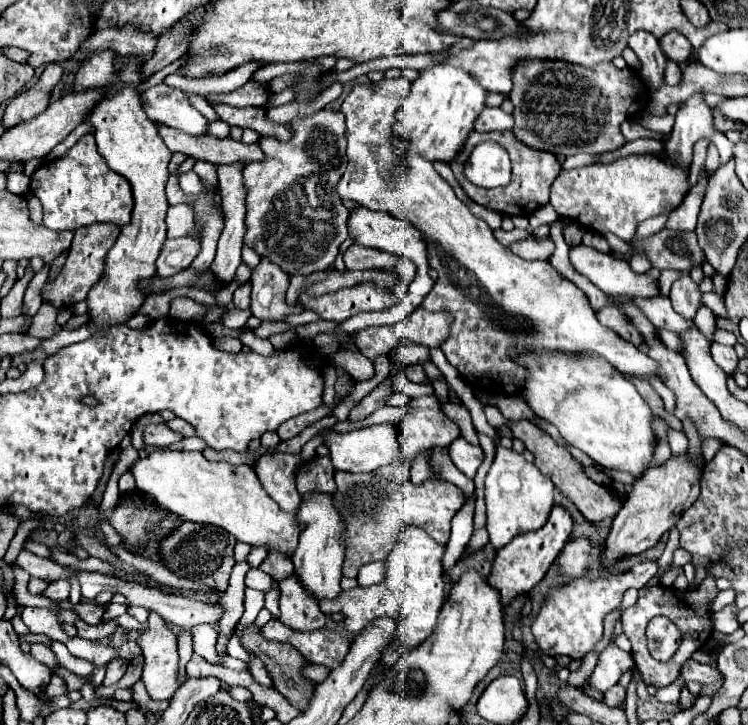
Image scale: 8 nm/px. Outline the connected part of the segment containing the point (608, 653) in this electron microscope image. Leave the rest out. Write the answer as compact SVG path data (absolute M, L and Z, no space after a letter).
M610 644L606 650L602 650L598 658L598 666L594 668L588 686L596 688L598 692L606 692L614 684L618 684L620 676L634 666L632 656L628 652L622 652L616 644Z

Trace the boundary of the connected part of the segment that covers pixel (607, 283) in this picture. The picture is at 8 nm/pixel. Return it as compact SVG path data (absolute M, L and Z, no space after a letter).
M578 244L570 248L570 262L574 266L576 272L580 272L582 276L586 276L594 286L598 286L602 292L610 294L610 296L652 296L654 292L658 292L658 280L648 278L646 274L636 274L630 264L626 264L626 260L614 260L614 256L598 252L596 248Z

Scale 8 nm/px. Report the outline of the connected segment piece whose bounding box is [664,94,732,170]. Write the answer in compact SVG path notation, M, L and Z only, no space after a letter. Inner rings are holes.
M702 94L690 96L690 100L684 102L684 108L678 110L676 124L664 144L668 162L680 170L688 170L692 162L694 142L700 138L714 138L721 164L732 158L732 142L714 128L712 110L704 104Z

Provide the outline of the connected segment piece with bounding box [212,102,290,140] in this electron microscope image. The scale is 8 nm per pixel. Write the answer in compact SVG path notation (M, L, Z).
M212 104L214 112L220 116L220 120L228 122L230 126L240 126L240 128L254 128L256 132L260 132L262 136L278 136L280 140L288 140L290 132L286 132L286 126L282 124L274 124L268 122L264 118L264 108L254 108L254 106L246 106L246 108L234 108L228 104Z

